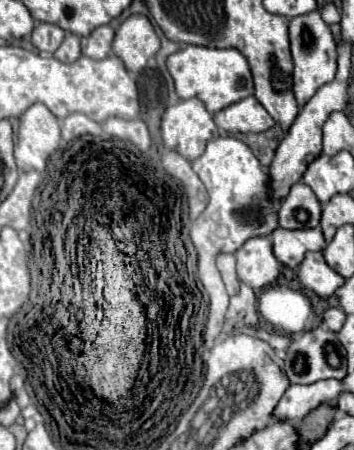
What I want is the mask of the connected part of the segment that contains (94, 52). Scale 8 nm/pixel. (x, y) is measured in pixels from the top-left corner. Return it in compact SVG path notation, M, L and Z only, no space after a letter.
M103 25L97 27L89 37L81 39L81 49L83 55L91 57L91 59L105 59L111 55L111 43L113 43L113 27L111 25Z

